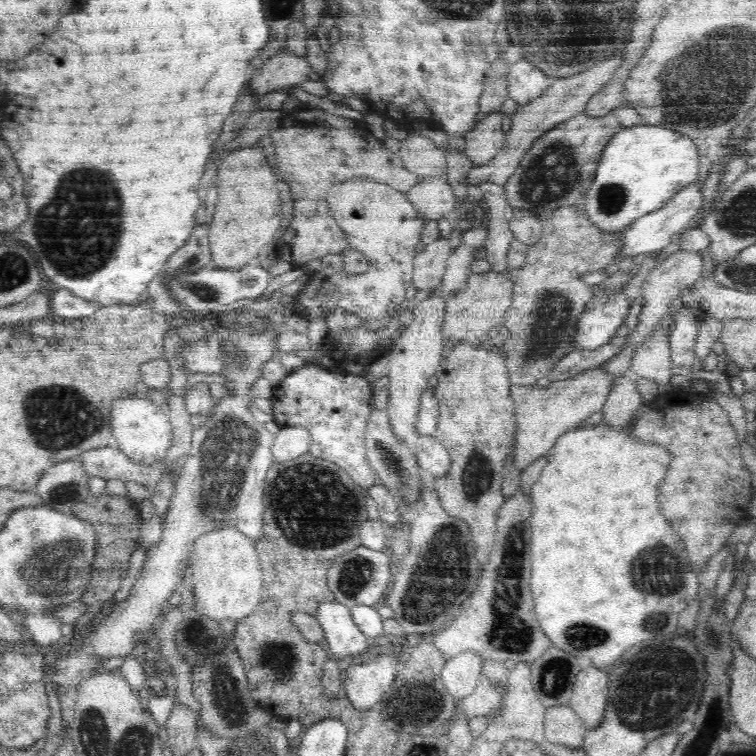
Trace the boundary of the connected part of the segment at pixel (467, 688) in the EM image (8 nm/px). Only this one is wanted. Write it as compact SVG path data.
M471 650L456 654L446 661L440 678L448 694L460 701L468 694L472 694L481 678L483 662L483 658Z

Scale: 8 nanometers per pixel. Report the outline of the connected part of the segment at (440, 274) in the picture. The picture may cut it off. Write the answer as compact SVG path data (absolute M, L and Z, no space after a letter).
M440 236L416 255L413 263L413 286L416 290L433 289L442 282L452 252L448 238Z

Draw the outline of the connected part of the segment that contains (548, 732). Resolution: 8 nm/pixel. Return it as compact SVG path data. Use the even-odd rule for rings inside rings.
M568 704L550 706L544 720L545 738L548 743L566 749L583 749L587 727Z

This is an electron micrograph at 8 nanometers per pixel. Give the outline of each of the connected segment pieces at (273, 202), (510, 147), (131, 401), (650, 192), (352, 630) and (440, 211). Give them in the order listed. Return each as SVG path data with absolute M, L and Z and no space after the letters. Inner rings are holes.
M256 148L238 150L222 162L218 170L218 212L212 218L210 236L208 236L213 268L241 270L250 262L257 262L262 246L268 246L269 243L276 244L281 237L281 230L278 230L280 228L278 198L282 198L282 194L278 194L278 178L274 178L274 170L270 170L270 162L264 162L264 154L260 154Z
M616 54L616 56L610 56L606 62L594 66L594 68L590 68L590 70L586 70L582 74L553 80L552 84L545 88L540 96L520 107L519 111L512 116L511 128L505 133L502 150L488 164L474 166L468 172L468 184L478 185L483 180L488 180L504 186L510 176L516 172L516 168L522 162L522 156L532 148L534 141L540 138L544 132L548 132L548 130L556 128L558 124L562 124L562 122L581 114L590 97L610 82L616 72L616 68L622 64L622 60L624 60L622 54Z
M132 396L114 401L111 410L110 426L117 449L138 464L161 462L167 455L173 435L166 409L151 396L145 399Z
M656 126L621 130L602 151L594 180L582 198L586 216L604 233L623 232L637 218L662 208L678 190L697 180L700 166L697 146L685 134Z
M337 602L324 603L314 615L327 632L330 657L339 662L362 652L372 642L353 621L351 609L347 606Z
M445 175L423 178L405 192L417 214L424 220L438 220L450 214L456 206L456 193Z

